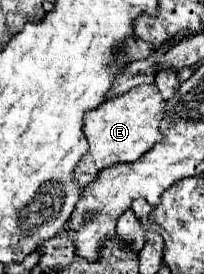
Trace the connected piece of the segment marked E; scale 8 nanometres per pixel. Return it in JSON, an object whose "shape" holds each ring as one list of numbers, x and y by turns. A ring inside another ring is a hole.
{"shape":[[143,84,131,88,127,94,107,100,99,110,87,112,85,118,85,134,89,142,89,152,79,162,79,170,75,170,75,180,81,186,89,186,99,178,99,172,117,162,135,162,145,152,149,152,155,144,163,142,165,136,161,132,161,120,167,112,167,100,163,100,157,84]]}

